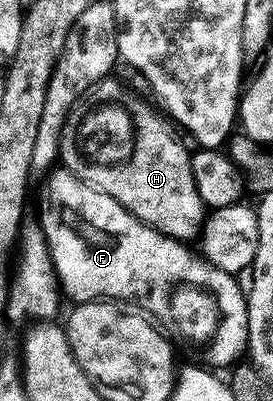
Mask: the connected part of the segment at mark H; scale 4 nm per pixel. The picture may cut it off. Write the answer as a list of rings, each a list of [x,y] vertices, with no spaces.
[[[147,136],[139,138],[139,148],[143,152],[137,152],[137,138],[135,144],[131,144],[131,152],[127,156],[127,162],[121,164],[121,168],[105,168],[101,174],[97,172],[91,176],[97,166],[103,164],[103,158],[77,158],[79,162],[72,164],[69,169],[83,182],[88,182],[93,188],[105,192],[105,196],[111,196],[117,200],[134,218],[140,218],[147,226],[161,231],[167,237],[176,240],[188,240],[200,233],[205,221],[205,207],[199,193],[195,188],[195,181],[191,175],[191,154],[182,146],[178,137],[165,142],[165,158],[163,148],[159,144],[145,142]]]

